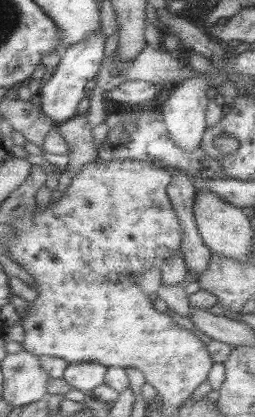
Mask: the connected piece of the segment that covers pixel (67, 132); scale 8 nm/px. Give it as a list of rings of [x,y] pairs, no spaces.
[[[77,114],[70,120],[58,124],[60,136],[64,138],[69,148],[68,158],[68,174],[72,179],[80,173],[80,169],[84,165],[94,163],[99,160],[98,149],[94,145],[94,136],[92,135],[92,127],[88,125],[86,114]]]

